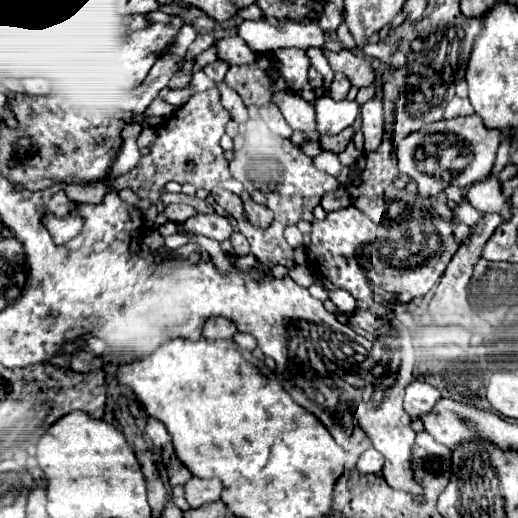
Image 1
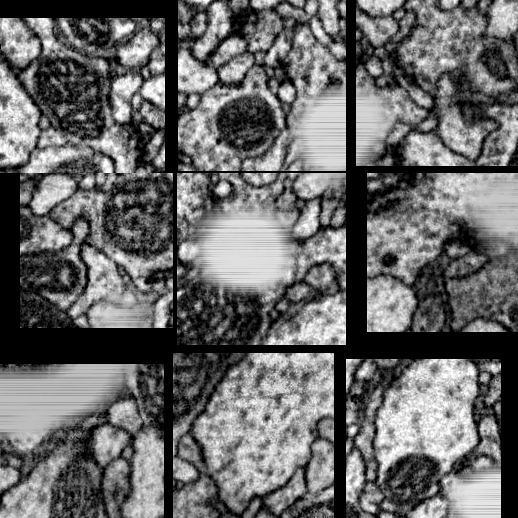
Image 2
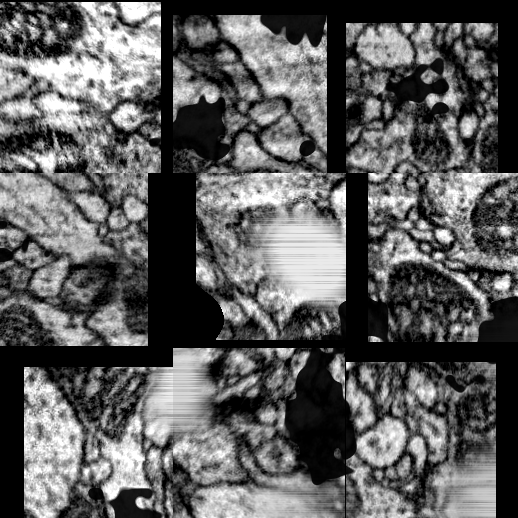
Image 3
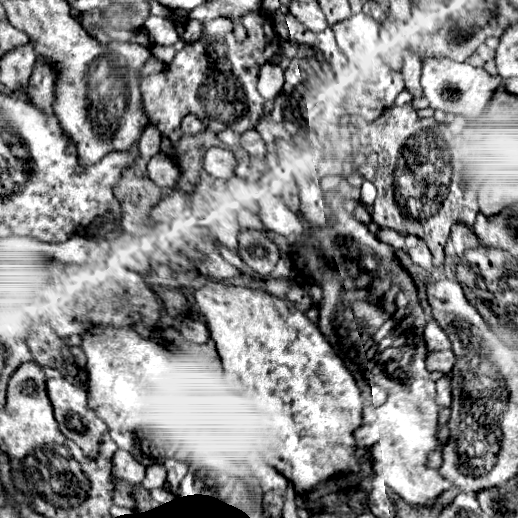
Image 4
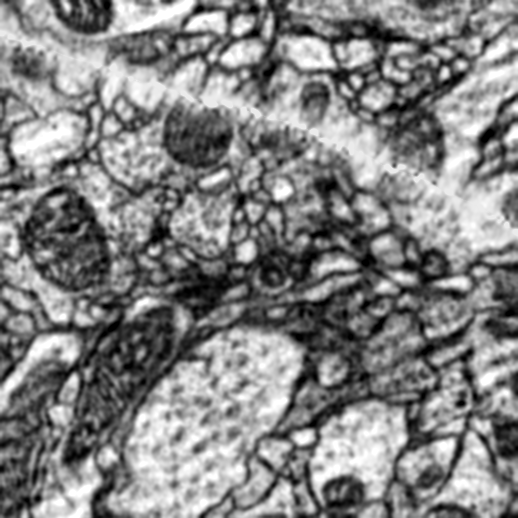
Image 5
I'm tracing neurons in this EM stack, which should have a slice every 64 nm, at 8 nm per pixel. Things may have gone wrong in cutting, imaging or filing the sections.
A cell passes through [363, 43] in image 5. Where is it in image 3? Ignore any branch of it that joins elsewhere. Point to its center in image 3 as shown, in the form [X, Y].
[383, 46]

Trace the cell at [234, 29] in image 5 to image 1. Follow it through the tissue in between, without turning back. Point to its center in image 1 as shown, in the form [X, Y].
[233, 49]

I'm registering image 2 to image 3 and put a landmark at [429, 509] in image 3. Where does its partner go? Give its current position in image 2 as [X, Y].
[131, 163]

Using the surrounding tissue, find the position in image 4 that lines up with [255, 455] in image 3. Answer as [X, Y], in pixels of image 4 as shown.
[246, 254]

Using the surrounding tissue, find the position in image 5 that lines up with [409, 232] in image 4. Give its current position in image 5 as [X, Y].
[85, 292]

